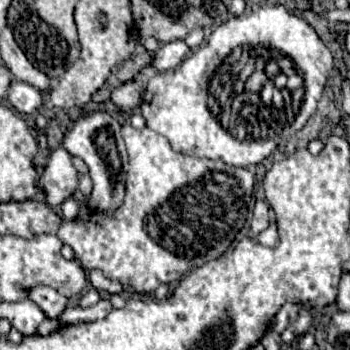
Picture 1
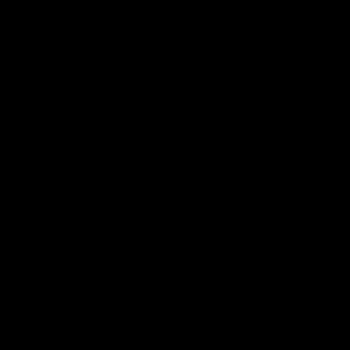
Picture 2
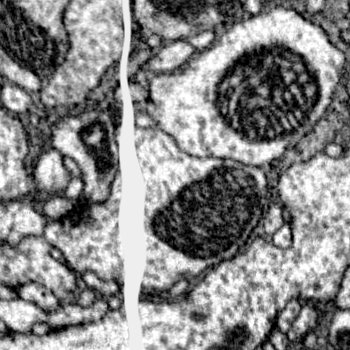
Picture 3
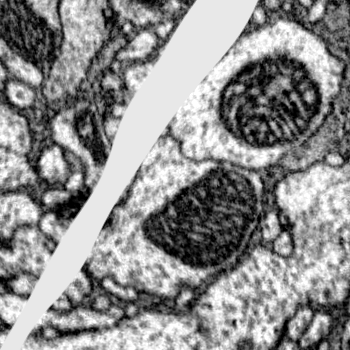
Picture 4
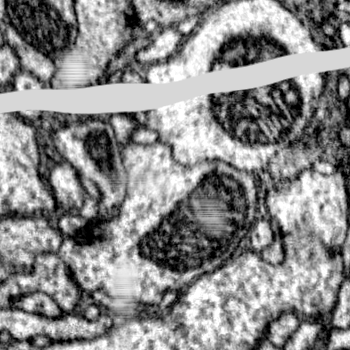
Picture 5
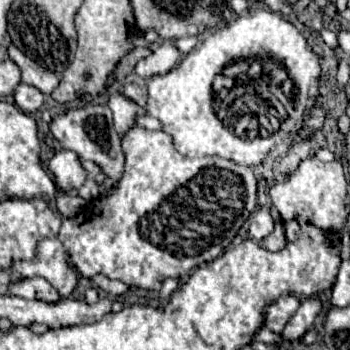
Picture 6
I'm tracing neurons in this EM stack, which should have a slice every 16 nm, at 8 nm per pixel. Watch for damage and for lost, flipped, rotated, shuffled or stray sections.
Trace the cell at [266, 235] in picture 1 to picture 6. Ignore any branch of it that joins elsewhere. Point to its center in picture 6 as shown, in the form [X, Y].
[274, 242]

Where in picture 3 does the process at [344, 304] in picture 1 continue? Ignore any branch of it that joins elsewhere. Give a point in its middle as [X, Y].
[349, 296]

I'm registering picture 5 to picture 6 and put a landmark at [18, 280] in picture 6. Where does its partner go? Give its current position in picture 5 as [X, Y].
[19, 293]

